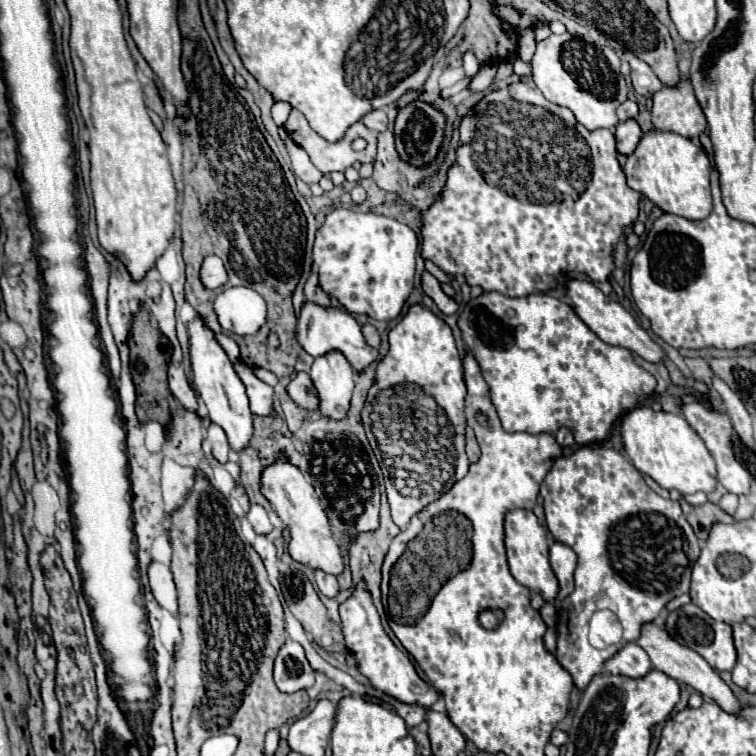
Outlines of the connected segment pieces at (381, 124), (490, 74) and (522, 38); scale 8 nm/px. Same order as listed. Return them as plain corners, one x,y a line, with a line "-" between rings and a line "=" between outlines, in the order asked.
374,109
370,113
366,113
362,117
362,123
372,129
372,131
384,131
386,125
388,125
388,119
386,119
386,111
384,109
=
486,63
480,69
480,73
472,77
470,89
472,91
484,91
484,89
488,89
494,83
494,79
496,79
496,71
498,71
498,63
494,63
494,65
492,63
=
526,27
524,31
518,33
518,57
522,61
530,61
536,49
536,39
534,39
534,29

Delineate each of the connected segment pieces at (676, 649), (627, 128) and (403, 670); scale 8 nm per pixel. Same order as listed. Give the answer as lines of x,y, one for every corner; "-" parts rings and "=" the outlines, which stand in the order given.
644,623
644,625
642,625
642,631
640,631
640,637
638,637
636,643
648,653
648,657
650,657
654,669
658,669
658,671
662,671
662,673
674,677
674,679
680,681
680,683
686,683
686,685
694,687
694,689
696,689
698,693
702,693
704,697
714,699
714,701
716,701
724,711
728,711
728,713
736,713
736,711
740,709
740,701
732,695
730,687
720,679
720,675
718,675
714,669
710,669
710,665
708,665
696,651
692,651
690,647
680,645
676,639
672,639
670,633
666,631
666,625
664,625
664,623
662,623
662,625
=
628,119
624,123
618,123
616,125
616,143
618,143
618,151
624,153
624,155
630,155
638,141
640,141
640,135
642,135
642,129
640,125
636,123
636,119
=
358,585
356,593
340,605
340,617
342,617
342,631
346,637
346,647
356,657
360,673
370,679
372,687
376,687
378,691
384,691
386,695
390,695
402,703
420,705
420,707
430,707
440,699
440,695
434,691
434,687
430,683
426,683
424,679
420,679
410,657
406,653
402,653
392,643
392,639
384,633
380,615
376,611
376,607
372,605
372,597
364,589
364,585

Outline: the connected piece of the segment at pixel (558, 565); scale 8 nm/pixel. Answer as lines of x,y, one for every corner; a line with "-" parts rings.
554,543
550,547
550,565
552,565
552,571
560,583
560,591
558,591
558,601
566,599
572,591
574,591
574,569
576,569
576,553
562,545
562,543

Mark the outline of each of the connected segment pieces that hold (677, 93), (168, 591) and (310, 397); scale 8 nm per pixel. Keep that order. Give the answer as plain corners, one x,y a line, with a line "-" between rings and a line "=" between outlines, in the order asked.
680,75
678,85
664,85
652,97
652,123
656,129
674,131
682,137
698,137
706,129
706,117
694,95
688,75
=
152,561
148,567
148,579
150,579
150,589
156,597
156,601
176,615
178,603
176,603
176,587
172,581
170,567
164,563
=
296,373
296,377
286,387
290,399
302,409
302,411
318,411
320,399
318,391
310,379
308,373

